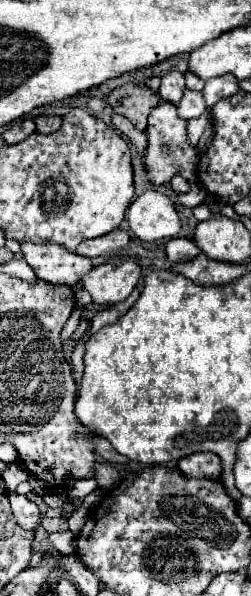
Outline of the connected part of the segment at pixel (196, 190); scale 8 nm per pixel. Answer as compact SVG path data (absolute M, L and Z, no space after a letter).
M192 182L191 185L191 190L186 192L184 196L182 196L182 194L178 194L178 200L180 200L184 206L188 206L188 208L194 208L194 206L198 206L200 202L204 202L207 196L205 188L200 183L198 185Z

